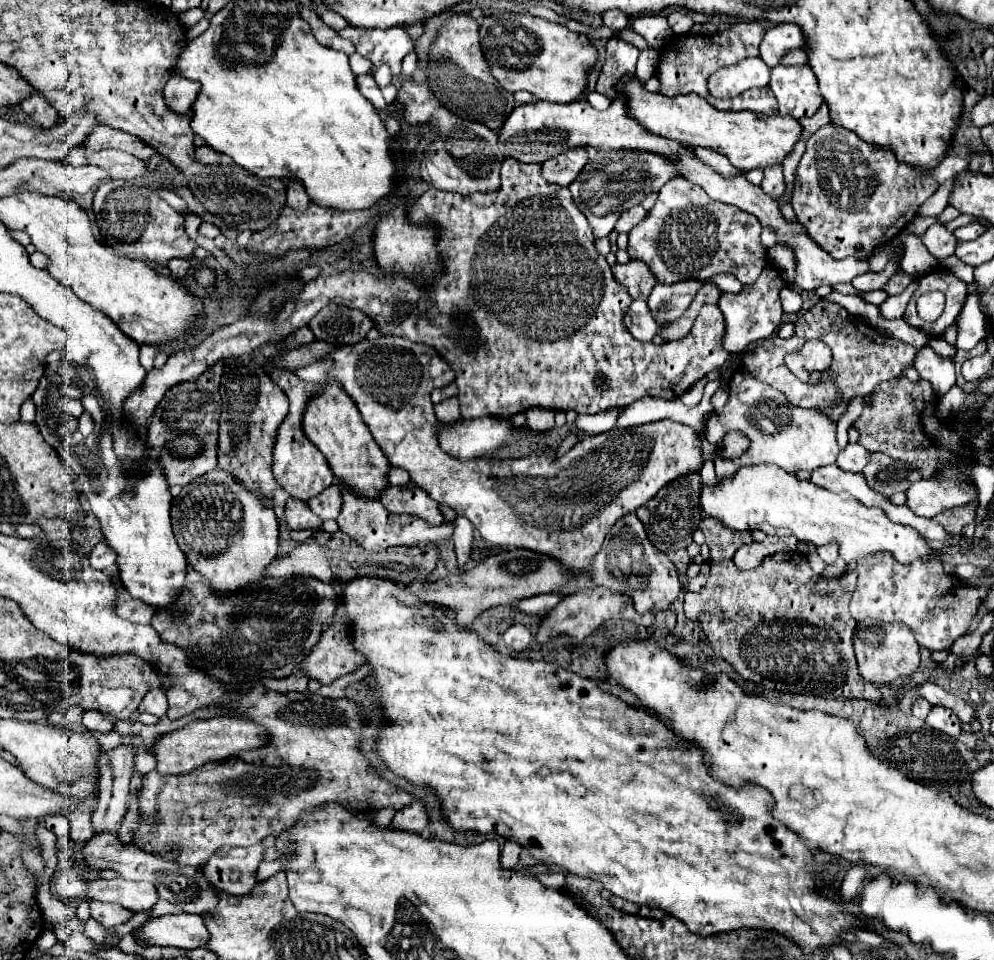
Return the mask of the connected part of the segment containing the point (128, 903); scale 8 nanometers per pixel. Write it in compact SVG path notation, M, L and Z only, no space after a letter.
M102 872L96 880L88 884L86 898L120 904L136 914L140 910L150 912L158 900L158 892L152 882L132 882L116 874L110 876L110 872Z

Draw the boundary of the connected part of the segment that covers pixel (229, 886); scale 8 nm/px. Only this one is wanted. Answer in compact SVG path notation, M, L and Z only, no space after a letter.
M258 842L248 848L222 848L218 850L208 864L204 874L212 884L228 894L250 894L256 880L256 870L264 860L264 844Z

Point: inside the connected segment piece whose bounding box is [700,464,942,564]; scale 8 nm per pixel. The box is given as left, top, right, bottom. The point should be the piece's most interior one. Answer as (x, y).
(766, 497)

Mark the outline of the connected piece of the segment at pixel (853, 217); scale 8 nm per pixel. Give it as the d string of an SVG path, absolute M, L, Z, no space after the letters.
M832 124L832 130L816 130L806 140L806 152L796 170L792 206L804 232L824 248L832 258L868 258L872 250L880 244L890 242L898 232L902 232L910 220L916 216L918 206L936 192L940 184L950 180L954 174L968 168L968 162L958 156L946 156L938 166L922 172L914 166L900 162L890 150L882 150L870 142L864 142L854 132Z

